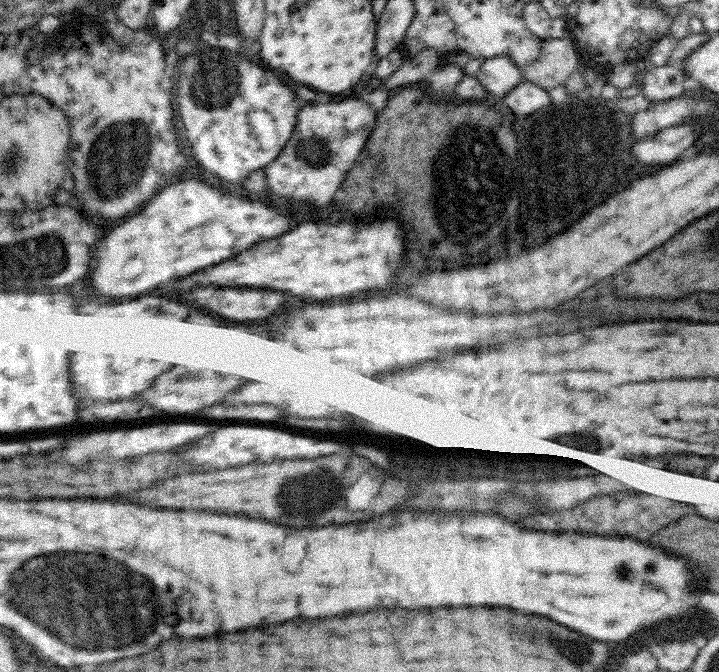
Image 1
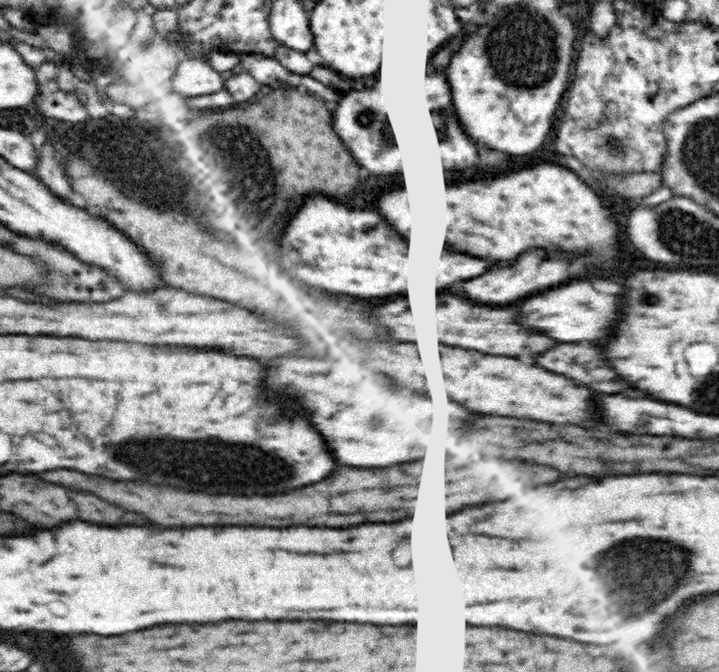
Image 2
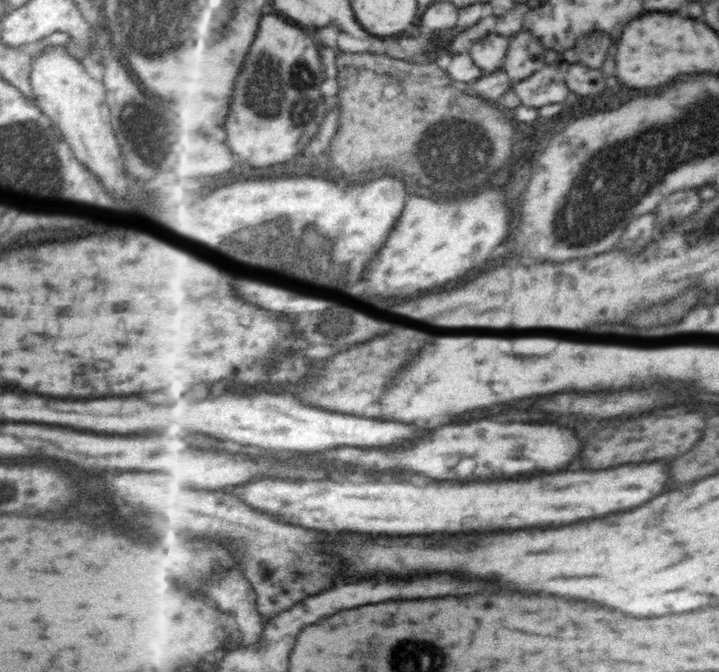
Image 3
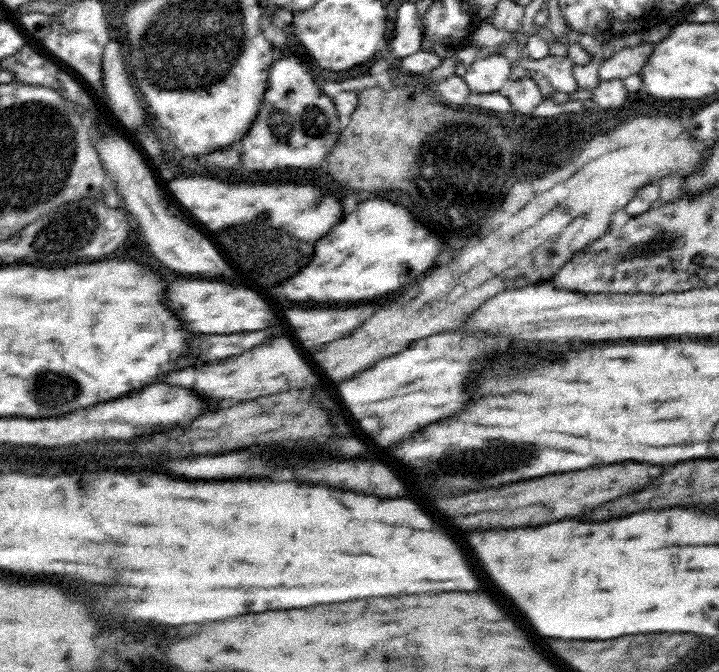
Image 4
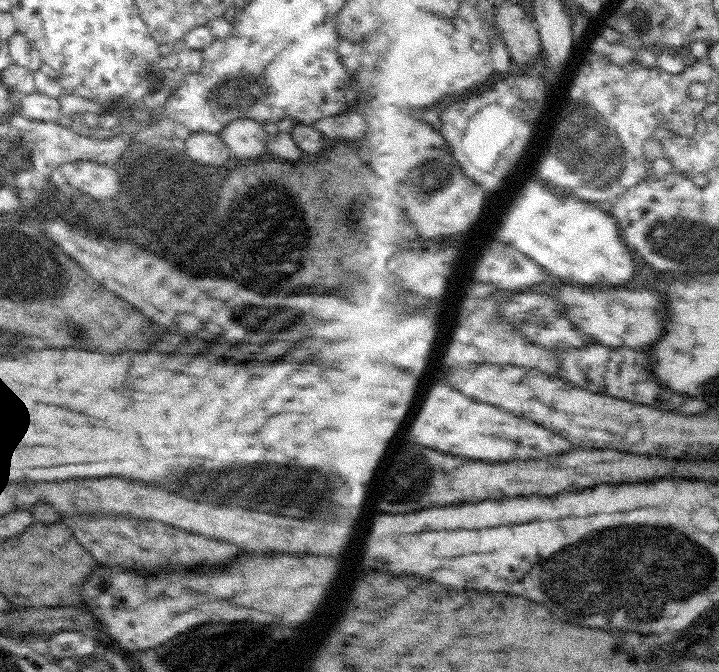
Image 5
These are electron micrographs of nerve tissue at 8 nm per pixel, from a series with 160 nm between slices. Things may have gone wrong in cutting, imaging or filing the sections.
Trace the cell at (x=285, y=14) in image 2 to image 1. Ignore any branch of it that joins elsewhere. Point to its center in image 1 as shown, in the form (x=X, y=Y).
(x=393, y=23)

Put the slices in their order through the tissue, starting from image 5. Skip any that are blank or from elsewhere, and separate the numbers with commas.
5, 1, 2, 4, 3

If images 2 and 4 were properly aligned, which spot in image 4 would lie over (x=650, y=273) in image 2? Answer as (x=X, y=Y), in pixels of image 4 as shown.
(x=101, y=272)

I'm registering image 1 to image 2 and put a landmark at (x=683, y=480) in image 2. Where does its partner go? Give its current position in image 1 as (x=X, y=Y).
(x=51, y=500)

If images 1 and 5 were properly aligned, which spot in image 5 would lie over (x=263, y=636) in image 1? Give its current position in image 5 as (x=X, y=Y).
(x=427, y=603)

